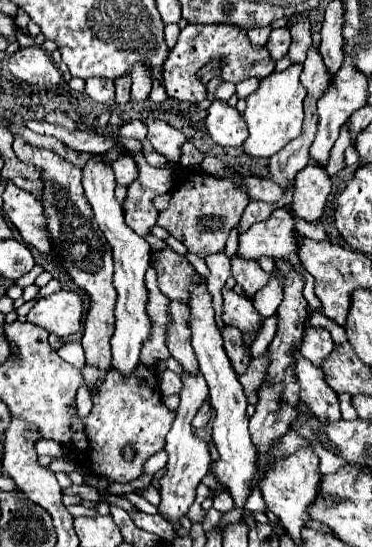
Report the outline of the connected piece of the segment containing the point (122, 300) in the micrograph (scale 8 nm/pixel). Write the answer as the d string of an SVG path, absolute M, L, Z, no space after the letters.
M92 154L82 168L82 184L88 196L88 202L94 210L94 220L104 232L108 244L114 252L114 288L118 292L116 304L116 332L112 336L112 366L128 376L138 366L138 356L144 340L150 336L150 318L146 314L148 290L144 288L144 272L150 268L150 246L148 242L132 232L124 222L124 212L120 202L114 198L114 172L112 166L104 160L102 154Z

